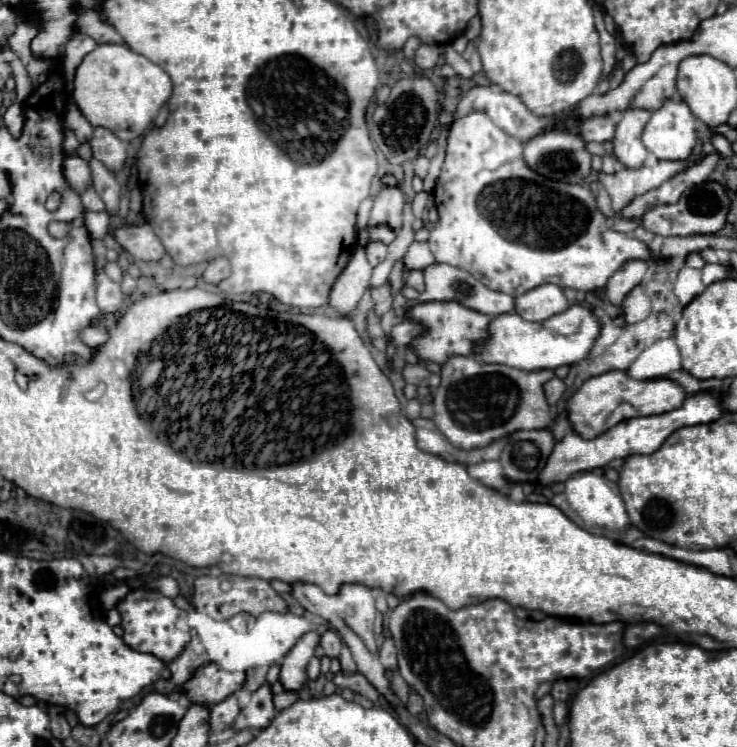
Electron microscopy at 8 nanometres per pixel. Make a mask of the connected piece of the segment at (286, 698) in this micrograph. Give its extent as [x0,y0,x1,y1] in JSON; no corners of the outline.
[273,691,301,711]

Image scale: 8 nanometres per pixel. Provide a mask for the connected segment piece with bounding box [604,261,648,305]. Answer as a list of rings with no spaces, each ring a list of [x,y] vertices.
[[[628,261],[606,283],[604,297],[612,305],[622,305],[622,301],[626,299],[626,293],[630,293],[630,289],[634,289],[636,285],[640,285],[642,275],[646,273],[646,269],[648,269],[648,263],[644,263],[644,261]]]

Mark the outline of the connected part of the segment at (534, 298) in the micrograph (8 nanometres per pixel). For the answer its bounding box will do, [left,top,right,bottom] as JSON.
[514,285,568,321]

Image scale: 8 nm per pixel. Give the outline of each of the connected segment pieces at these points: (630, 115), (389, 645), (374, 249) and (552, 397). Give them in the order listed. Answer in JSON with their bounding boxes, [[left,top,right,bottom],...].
[[614,109,652,169],[380,637,398,671],[366,243,388,267],[544,377,566,405]]

